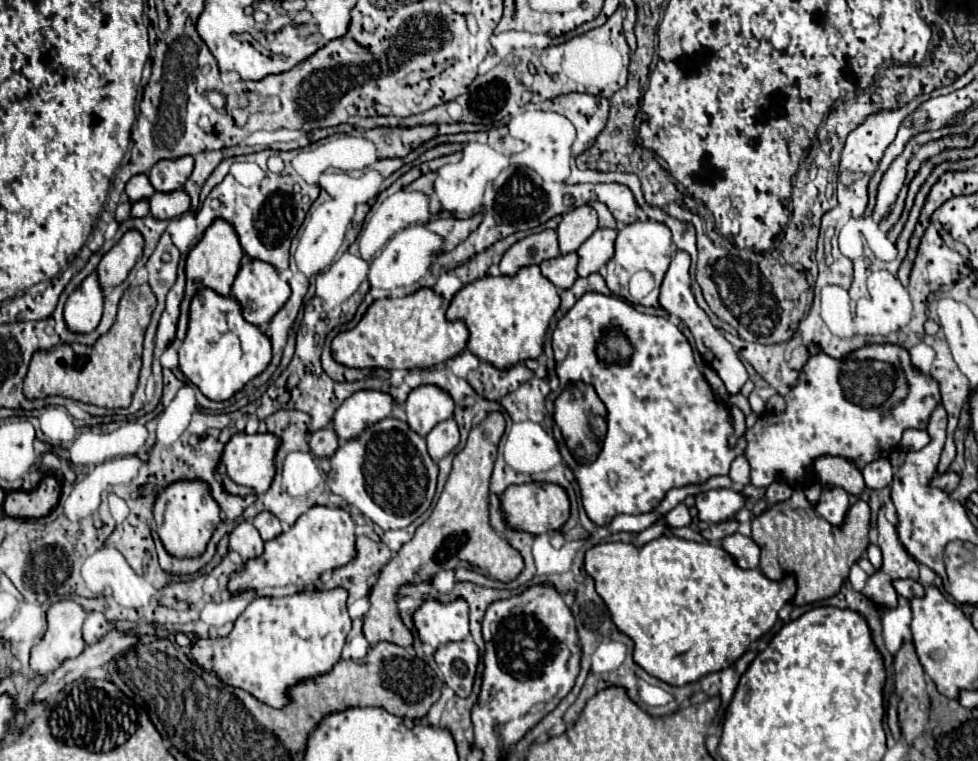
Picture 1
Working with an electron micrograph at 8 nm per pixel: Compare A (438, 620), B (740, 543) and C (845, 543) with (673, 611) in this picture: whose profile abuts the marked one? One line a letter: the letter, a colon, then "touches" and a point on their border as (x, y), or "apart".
A: apart
B: touches (735, 559)
C: touches (781, 578)

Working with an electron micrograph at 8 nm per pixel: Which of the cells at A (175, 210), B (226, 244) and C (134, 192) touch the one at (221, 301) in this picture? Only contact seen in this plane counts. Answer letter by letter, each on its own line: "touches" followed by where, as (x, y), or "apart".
A: apart
B: touches (212, 289)
C: apart

